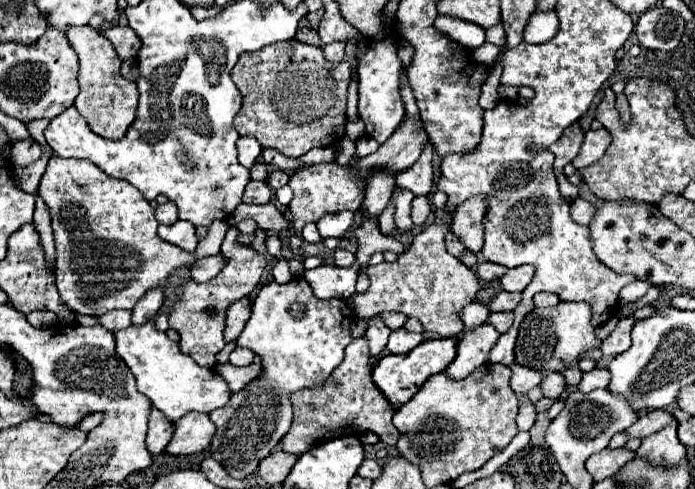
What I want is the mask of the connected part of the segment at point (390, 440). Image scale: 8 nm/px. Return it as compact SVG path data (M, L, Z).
M365 336L355 338L345 348L345 360L331 372L323 386L295 392L291 402L295 408L295 420L281 442L283 450L295 456L301 456L319 442L339 436L359 436L363 432L375 432L387 446L397 444L399 430L391 422L395 410L385 402L385 396L375 388L375 384L371 384L371 356Z

